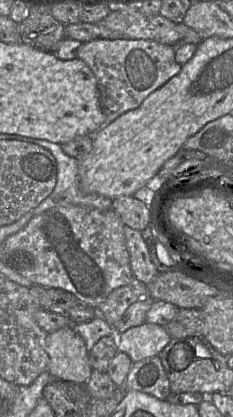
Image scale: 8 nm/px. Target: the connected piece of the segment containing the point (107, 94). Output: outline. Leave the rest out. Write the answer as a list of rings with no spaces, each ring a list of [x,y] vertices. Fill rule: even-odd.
[[[97,38],[82,44],[77,58],[86,63],[96,77],[100,104],[104,113],[103,126],[107,126],[122,114],[138,108],[148,95],[180,72],[182,66],[176,62],[175,52],[174,46],[145,39],[110,40]]]

